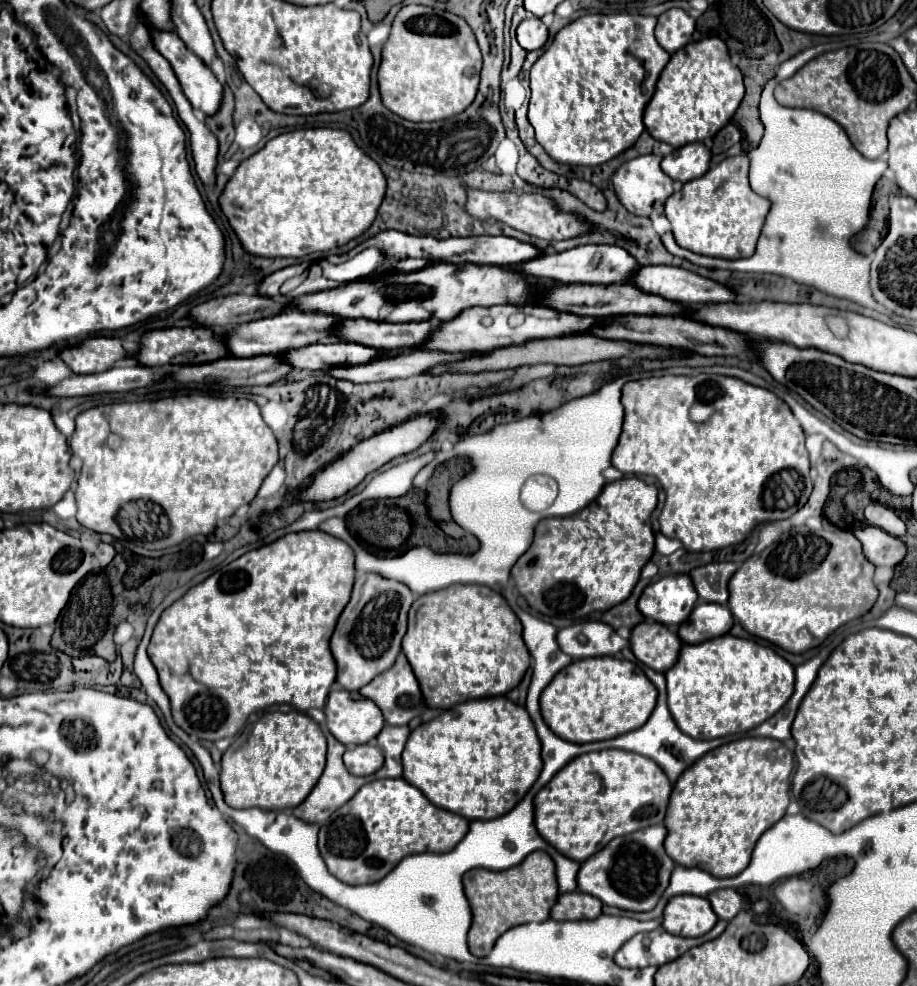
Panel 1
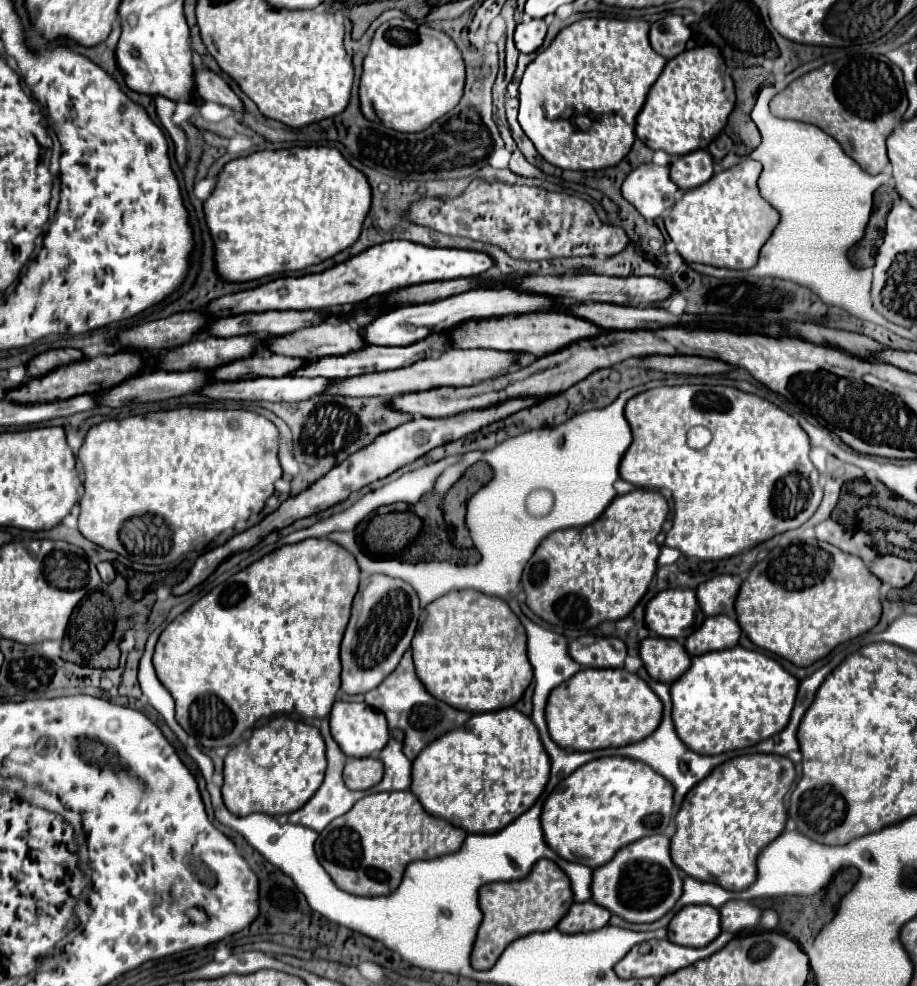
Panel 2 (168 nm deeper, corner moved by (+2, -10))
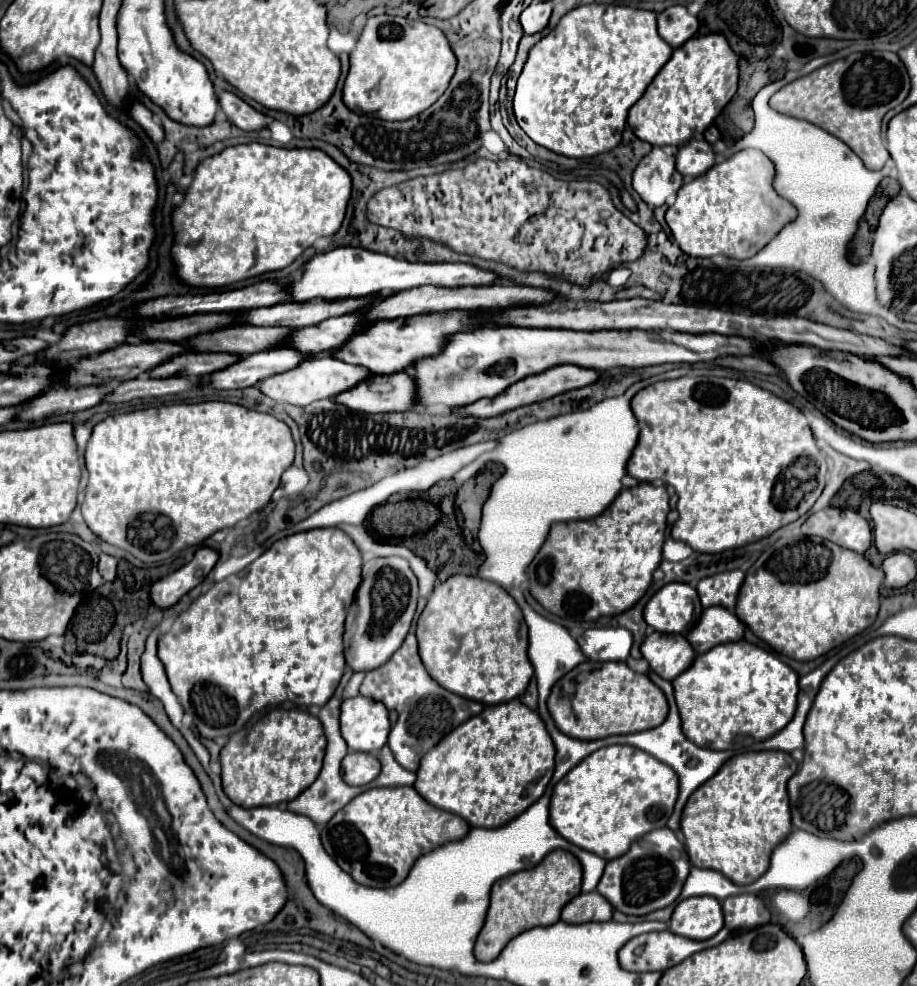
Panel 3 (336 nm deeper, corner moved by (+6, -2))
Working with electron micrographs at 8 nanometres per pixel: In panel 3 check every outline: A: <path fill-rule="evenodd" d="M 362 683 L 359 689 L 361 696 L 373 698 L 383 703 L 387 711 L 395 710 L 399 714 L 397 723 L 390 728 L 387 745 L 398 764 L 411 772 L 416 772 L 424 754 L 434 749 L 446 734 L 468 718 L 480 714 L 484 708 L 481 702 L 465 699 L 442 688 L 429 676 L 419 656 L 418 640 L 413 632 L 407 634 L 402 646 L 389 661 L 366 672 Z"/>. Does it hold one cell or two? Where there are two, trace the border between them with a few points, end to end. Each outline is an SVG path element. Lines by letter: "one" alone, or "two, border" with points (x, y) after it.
A: one

